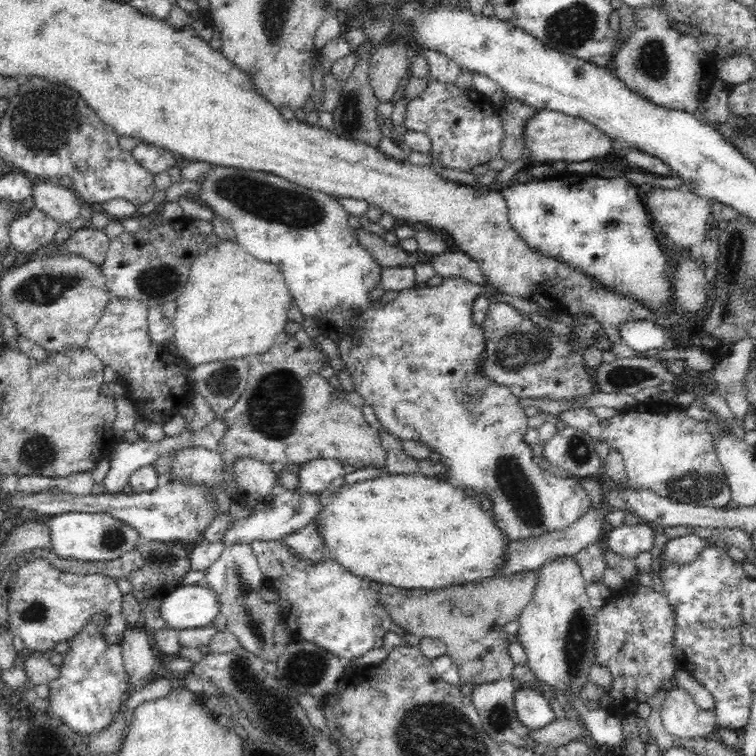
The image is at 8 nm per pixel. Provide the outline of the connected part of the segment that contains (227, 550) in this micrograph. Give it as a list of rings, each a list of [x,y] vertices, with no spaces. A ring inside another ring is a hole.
[[[247,542],[225,546],[204,576],[205,584],[219,594],[220,612],[226,617],[226,629],[238,639],[239,648],[255,654],[263,662],[278,662],[282,650],[274,642],[274,626],[281,620],[279,603],[268,603],[260,595],[260,589],[266,582],[252,547]]]

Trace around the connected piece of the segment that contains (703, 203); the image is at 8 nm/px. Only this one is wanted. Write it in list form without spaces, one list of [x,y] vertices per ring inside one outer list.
[[[662,187],[652,188],[643,194],[644,204],[650,210],[652,218],[668,239],[674,242],[675,249],[690,250],[696,244],[704,243],[707,232],[706,226],[710,226],[712,201],[696,196],[692,191],[682,188],[666,189]]]

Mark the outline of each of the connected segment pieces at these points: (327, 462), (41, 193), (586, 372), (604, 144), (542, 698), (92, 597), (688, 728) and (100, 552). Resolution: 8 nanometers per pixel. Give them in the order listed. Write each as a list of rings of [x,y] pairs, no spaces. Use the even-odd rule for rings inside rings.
[[[325,458],[302,463],[298,470],[298,490],[310,494],[321,493],[330,486],[332,480],[336,480],[334,478],[344,475],[343,465],[339,460]]]
[[[36,180],[32,187],[34,208],[45,212],[60,224],[72,222],[79,216],[80,206],[84,200],[71,188]]]
[[[506,302],[490,303],[486,321],[483,323],[485,337],[485,357],[483,374],[490,380],[510,388],[514,396],[521,398],[550,398],[550,400],[576,400],[588,394],[596,393],[595,372],[584,364],[582,353],[573,350],[571,344],[562,342],[562,338],[550,328],[540,328],[529,316],[516,310]]]
[[[554,110],[536,111],[536,114],[526,121],[523,135],[525,148],[529,151],[529,162],[533,165],[544,165],[553,160],[564,160],[570,163],[582,162],[582,160],[590,160],[598,156],[604,157],[617,144],[587,120]]]
[[[531,685],[521,686],[515,692],[514,704],[520,724],[530,730],[555,720],[551,697],[544,691],[535,691]]]
[[[45,558],[24,560],[18,564],[15,587],[11,590],[7,604],[9,628],[13,636],[20,636],[20,640],[23,640],[24,651],[49,655],[54,652],[58,642],[74,638],[94,614],[103,612],[107,621],[101,630],[102,638],[110,644],[119,644],[127,626],[122,596],[114,577],[61,572]]]
[[[674,686],[666,693],[660,716],[674,740],[714,737],[717,722],[714,711],[701,709],[680,686]]]
[[[65,512],[59,515],[52,515],[50,520],[47,521],[47,525],[49,526],[51,536],[50,547],[53,551],[62,558],[83,560],[84,562],[109,561],[120,558],[125,552],[134,549],[138,540],[142,540],[139,532],[134,527],[109,514],[100,512]]]

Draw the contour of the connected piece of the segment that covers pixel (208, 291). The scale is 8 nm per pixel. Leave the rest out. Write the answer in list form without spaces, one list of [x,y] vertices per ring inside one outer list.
[[[237,241],[217,242],[193,260],[186,287],[176,301],[178,308],[173,318],[176,356],[184,360],[188,369],[194,369],[210,362],[263,354],[274,344],[276,336],[285,330],[292,301],[289,286],[278,265],[255,259]]]

